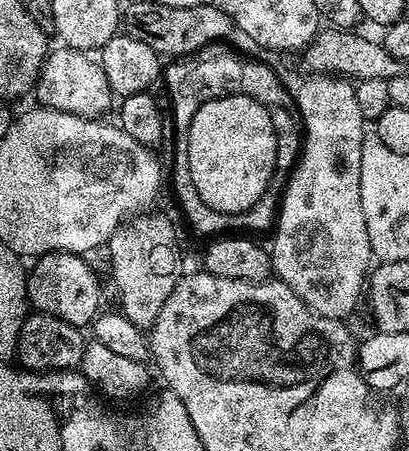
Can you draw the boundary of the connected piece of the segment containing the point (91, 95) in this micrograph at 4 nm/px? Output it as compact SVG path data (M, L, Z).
M58 47L56 51L51 50L35 82L34 95L39 99L37 102L43 108L76 115L86 120L103 118L106 115L104 113L113 106L114 94L101 64L88 57L91 56L79 49Z

